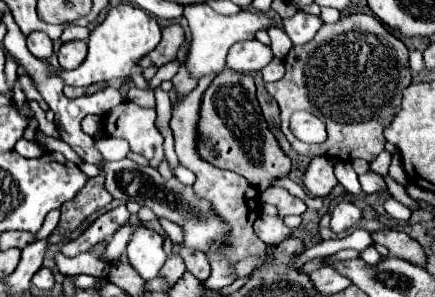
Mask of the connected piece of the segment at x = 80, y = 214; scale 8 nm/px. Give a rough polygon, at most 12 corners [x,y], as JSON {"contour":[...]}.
{"contour":[[104,177],[88,179],[60,211],[48,243],[60,243],[88,215],[108,205]]}

